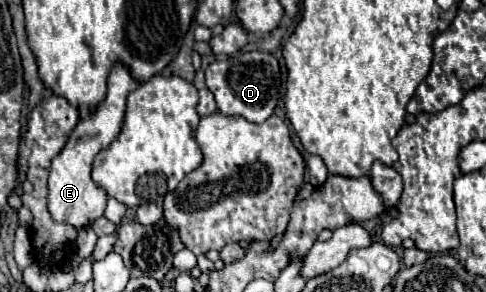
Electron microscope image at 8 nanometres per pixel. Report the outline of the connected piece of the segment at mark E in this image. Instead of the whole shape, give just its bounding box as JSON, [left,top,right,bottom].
[47,63,139,229]

